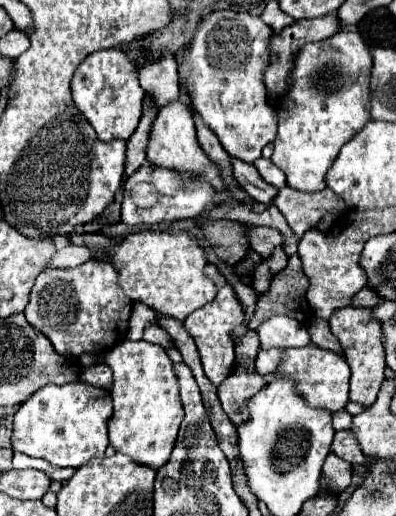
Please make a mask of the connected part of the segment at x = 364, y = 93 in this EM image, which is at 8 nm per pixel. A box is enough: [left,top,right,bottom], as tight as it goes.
[271,29,371,191]

